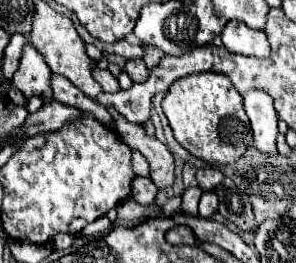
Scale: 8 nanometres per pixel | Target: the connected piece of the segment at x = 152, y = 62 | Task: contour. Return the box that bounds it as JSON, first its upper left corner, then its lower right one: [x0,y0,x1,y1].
[140,43,164,71]

